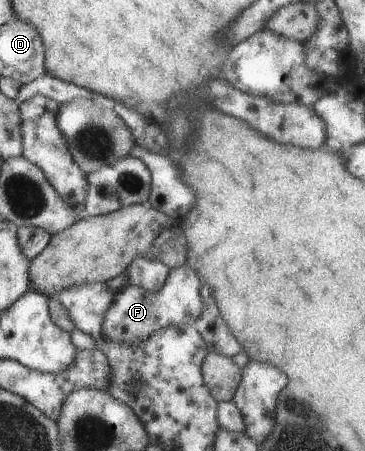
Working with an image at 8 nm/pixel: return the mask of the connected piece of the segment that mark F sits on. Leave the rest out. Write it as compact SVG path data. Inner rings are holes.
M186 264L171 269L163 287L156 292L148 292L136 285L128 285L117 291L114 302L108 307L103 320L103 333L113 341L137 345L158 329L171 326L193 325L202 312L200 296L202 282L197 272Z

